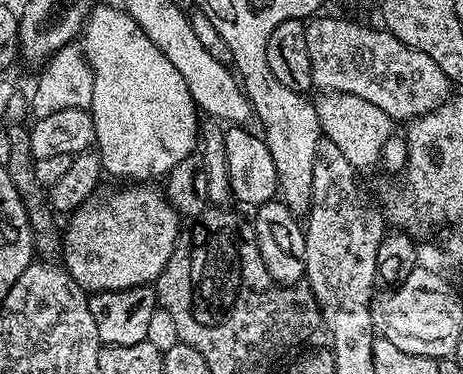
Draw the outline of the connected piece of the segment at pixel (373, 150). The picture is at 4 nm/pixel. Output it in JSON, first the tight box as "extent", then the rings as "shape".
{"extent":[314,90,393,172],"shape":[[[332,90],[320,93],[314,99],[317,120],[322,137],[333,140],[337,148],[345,155],[345,160],[355,167],[356,171],[363,172],[370,166],[379,162],[387,141],[391,138],[391,126],[393,119],[377,104],[369,104],[369,100],[361,100],[361,96],[349,96],[345,92],[333,92]]]}

